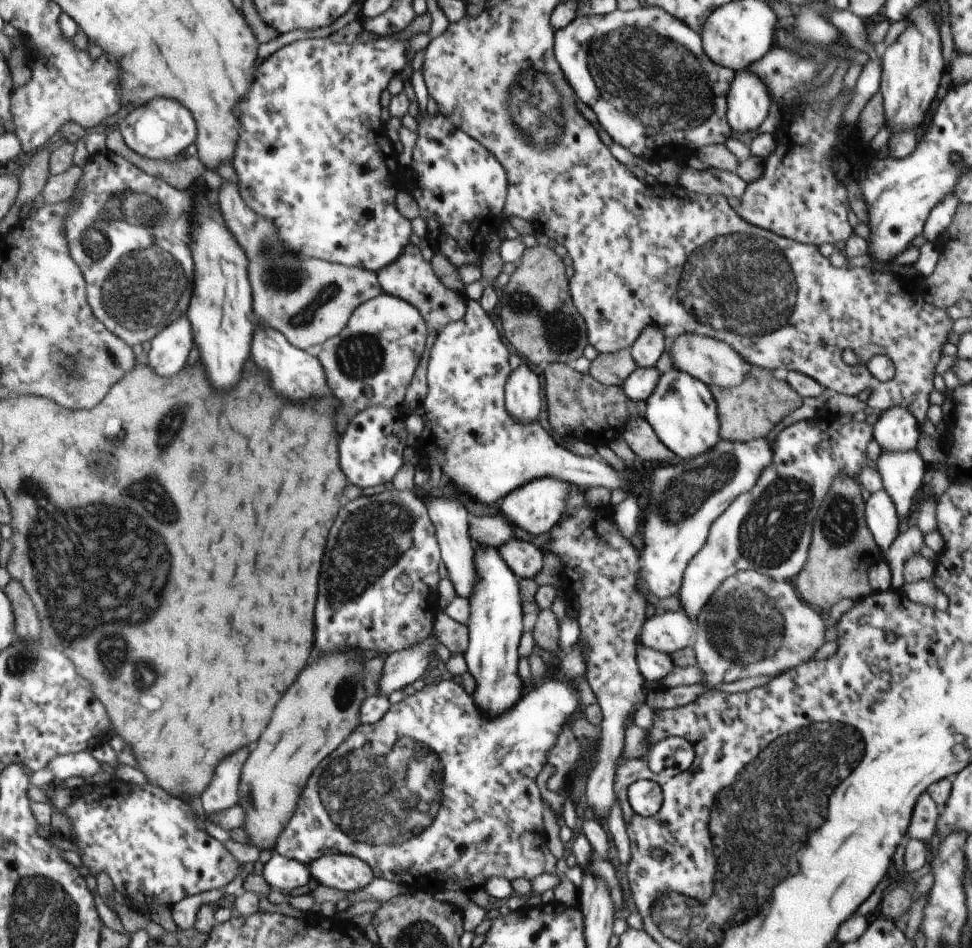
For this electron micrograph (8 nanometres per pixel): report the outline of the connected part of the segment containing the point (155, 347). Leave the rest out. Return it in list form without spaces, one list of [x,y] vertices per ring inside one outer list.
[[[186,315],[161,331],[151,340],[146,364],[162,376],[174,376],[190,356],[193,348],[192,328]]]

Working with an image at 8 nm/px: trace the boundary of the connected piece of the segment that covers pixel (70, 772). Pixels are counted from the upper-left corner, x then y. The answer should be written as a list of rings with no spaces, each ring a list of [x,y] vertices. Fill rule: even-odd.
[[[81,751],[73,754],[54,756],[46,764],[52,770],[54,778],[66,780],[70,777],[90,777],[101,772],[100,762],[91,756],[90,751]]]

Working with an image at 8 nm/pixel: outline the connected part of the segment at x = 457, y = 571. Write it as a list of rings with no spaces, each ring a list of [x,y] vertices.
[[[428,495],[426,497],[428,497],[426,512],[428,512],[428,518],[434,524],[441,560],[448,569],[448,579],[454,586],[455,594],[468,599],[470,594],[474,594],[474,586],[476,586],[476,580],[478,580],[478,574],[474,572],[476,570],[474,568],[474,542],[471,541],[468,531],[470,514],[464,505],[457,500],[450,500],[450,498],[444,498],[444,496],[432,497]]]

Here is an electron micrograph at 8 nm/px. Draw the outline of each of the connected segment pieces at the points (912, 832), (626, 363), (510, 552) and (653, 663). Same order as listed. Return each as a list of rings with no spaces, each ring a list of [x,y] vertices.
[[[924,792],[924,794],[918,798],[918,804],[916,804],[916,808],[914,808],[912,822],[910,822],[910,828],[908,828],[908,838],[929,843],[932,836],[936,833],[939,814],[940,808],[938,808],[934,800]]]
[[[630,349],[599,353],[591,362],[589,373],[603,385],[620,386],[638,368]]]
[[[512,537],[510,542],[498,548],[498,552],[519,579],[534,579],[542,570],[544,552],[531,542]]]
[[[642,644],[637,647],[636,664],[649,687],[658,686],[662,676],[670,674],[672,668],[675,668],[668,653],[662,653]]]

